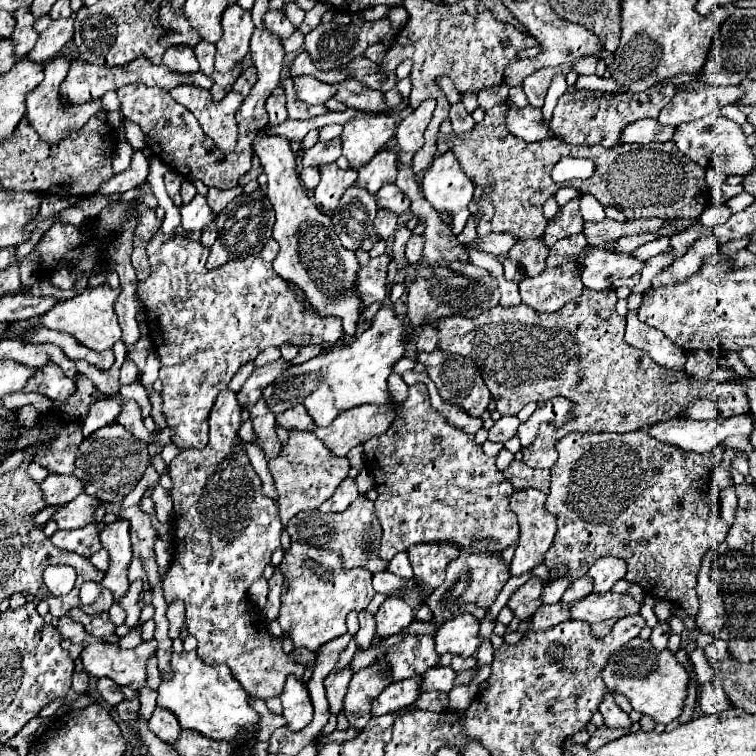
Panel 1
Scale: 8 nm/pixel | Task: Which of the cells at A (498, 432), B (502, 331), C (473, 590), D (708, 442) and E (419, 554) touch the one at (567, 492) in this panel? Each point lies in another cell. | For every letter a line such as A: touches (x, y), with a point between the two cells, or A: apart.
A: apart
B: touches (586, 431)
C: apart
D: touches (676, 445)
E: apart

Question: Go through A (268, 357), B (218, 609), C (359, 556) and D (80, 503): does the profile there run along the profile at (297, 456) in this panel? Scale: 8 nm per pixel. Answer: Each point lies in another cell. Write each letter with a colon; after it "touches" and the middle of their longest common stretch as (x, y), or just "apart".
A: apart
B: touches (279, 515)
C: touches (300, 513)
D: apart

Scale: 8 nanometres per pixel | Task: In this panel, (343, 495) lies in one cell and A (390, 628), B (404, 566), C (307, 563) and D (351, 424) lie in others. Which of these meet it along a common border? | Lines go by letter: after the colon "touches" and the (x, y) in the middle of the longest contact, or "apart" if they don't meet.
A: apart
B: apart
C: apart
D: apart

